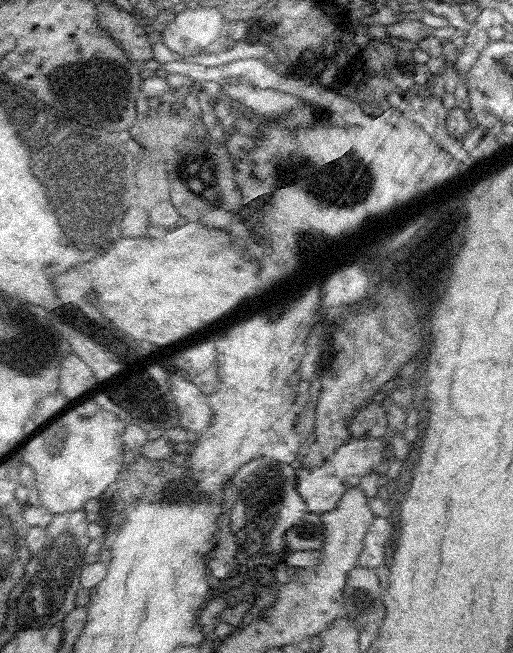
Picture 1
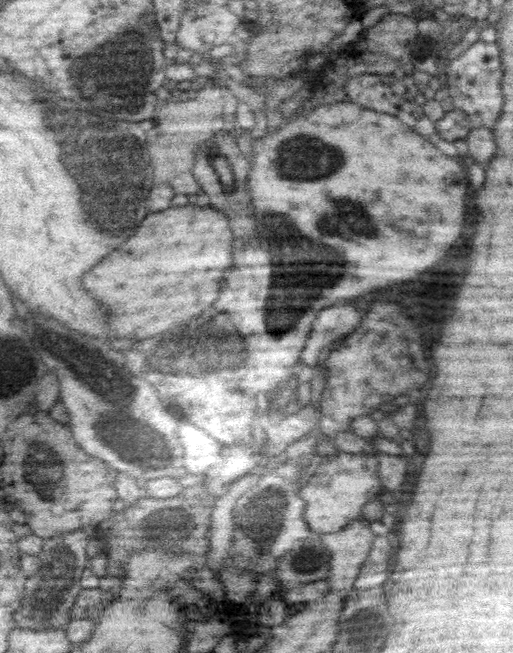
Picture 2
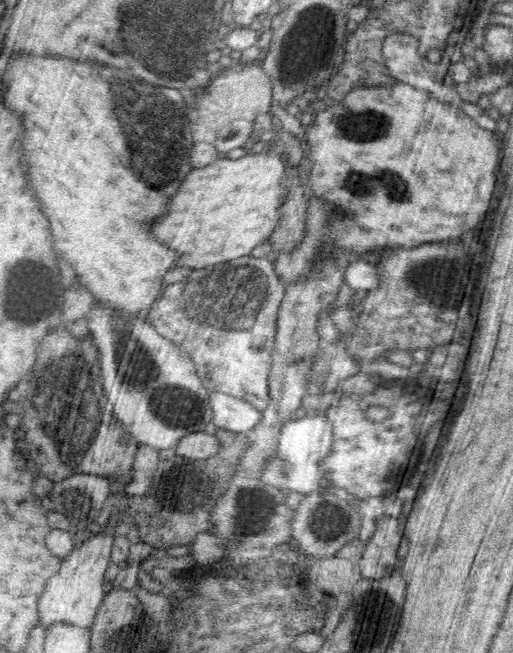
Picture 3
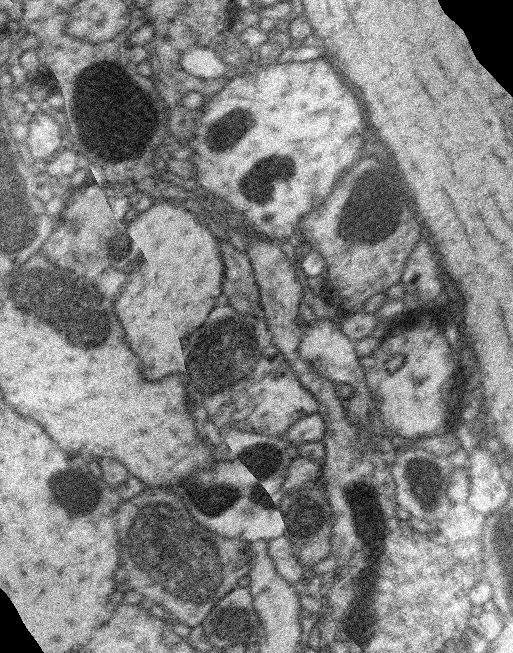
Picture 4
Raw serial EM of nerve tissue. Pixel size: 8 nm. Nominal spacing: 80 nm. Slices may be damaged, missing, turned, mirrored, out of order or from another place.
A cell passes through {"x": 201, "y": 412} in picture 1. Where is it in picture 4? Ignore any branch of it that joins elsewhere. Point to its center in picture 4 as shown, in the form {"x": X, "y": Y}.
{"x": 310, "y": 428}

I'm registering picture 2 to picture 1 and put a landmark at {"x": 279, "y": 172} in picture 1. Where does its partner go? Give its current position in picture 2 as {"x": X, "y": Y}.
{"x": 276, "y": 137}

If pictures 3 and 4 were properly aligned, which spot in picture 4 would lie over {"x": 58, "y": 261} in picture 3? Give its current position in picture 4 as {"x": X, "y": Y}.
{"x": 79, "y": 458}

